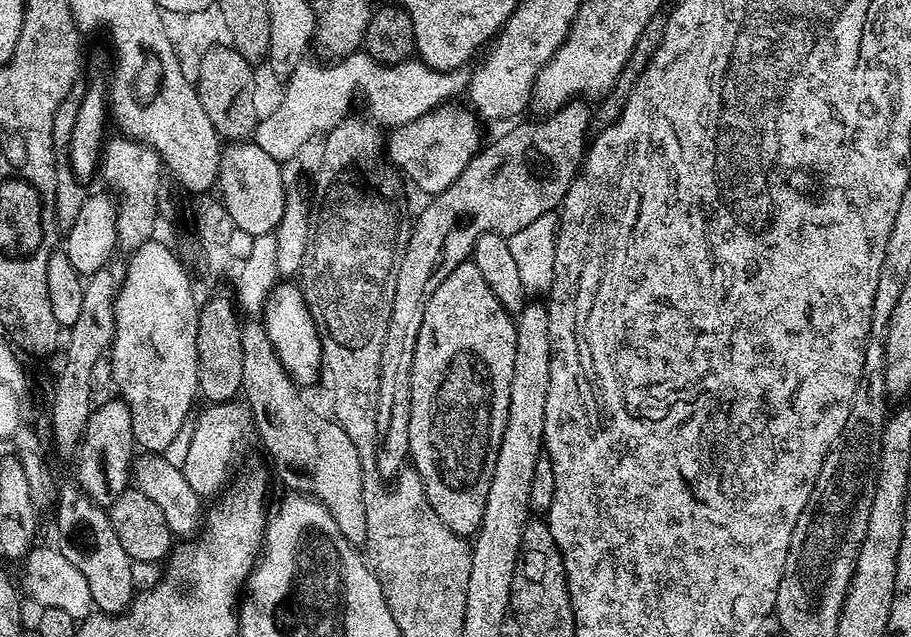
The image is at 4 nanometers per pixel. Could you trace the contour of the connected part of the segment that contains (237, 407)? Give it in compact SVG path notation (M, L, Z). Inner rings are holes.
M224 401L207 405L193 421L192 441L186 462L182 467L184 477L202 498L217 495L229 481L230 466L237 458L242 442L251 431L251 409L241 401Z

